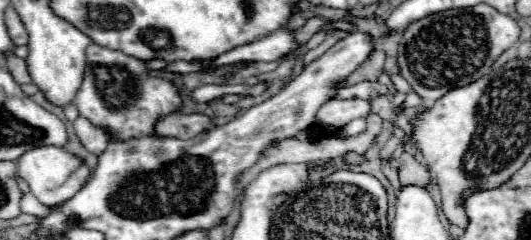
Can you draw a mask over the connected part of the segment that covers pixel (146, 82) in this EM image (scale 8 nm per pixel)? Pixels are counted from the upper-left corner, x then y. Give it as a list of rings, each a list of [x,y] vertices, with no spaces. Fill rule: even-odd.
[[[91,43],[87,47],[85,79],[73,105],[93,125],[107,129],[115,141],[135,135],[151,135],[151,119],[155,119],[155,115],[167,115],[167,111],[177,111],[181,107],[181,97],[169,81],[149,77],[143,61],[125,55],[123,51]]]

